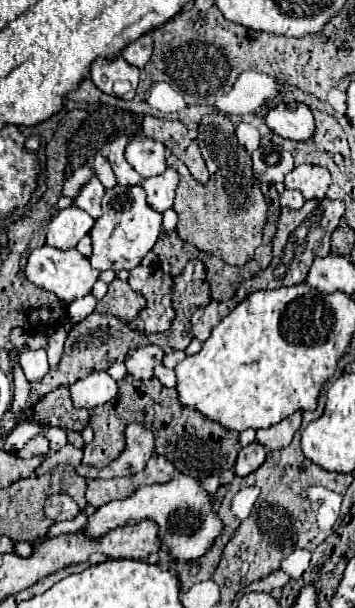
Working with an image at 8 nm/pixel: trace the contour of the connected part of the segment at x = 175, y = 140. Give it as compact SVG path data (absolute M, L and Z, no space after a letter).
M146 115L142 121L142 133L150 139L162 141L166 145L166 149L172 151L190 169L190 173L196 181L200 181L200 183L208 181L208 169L204 165L200 149L188 137L188 129L184 123Z

